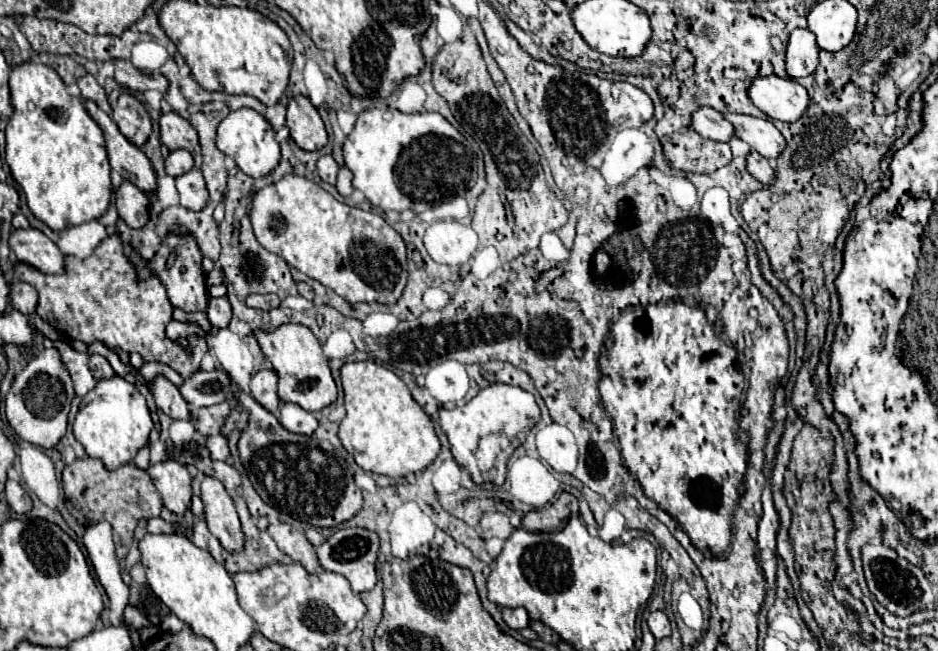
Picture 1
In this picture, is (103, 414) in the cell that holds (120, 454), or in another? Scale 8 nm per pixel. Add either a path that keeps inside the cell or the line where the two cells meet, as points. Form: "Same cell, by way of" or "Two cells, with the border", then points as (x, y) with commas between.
Same cell, by way of (121, 429)

